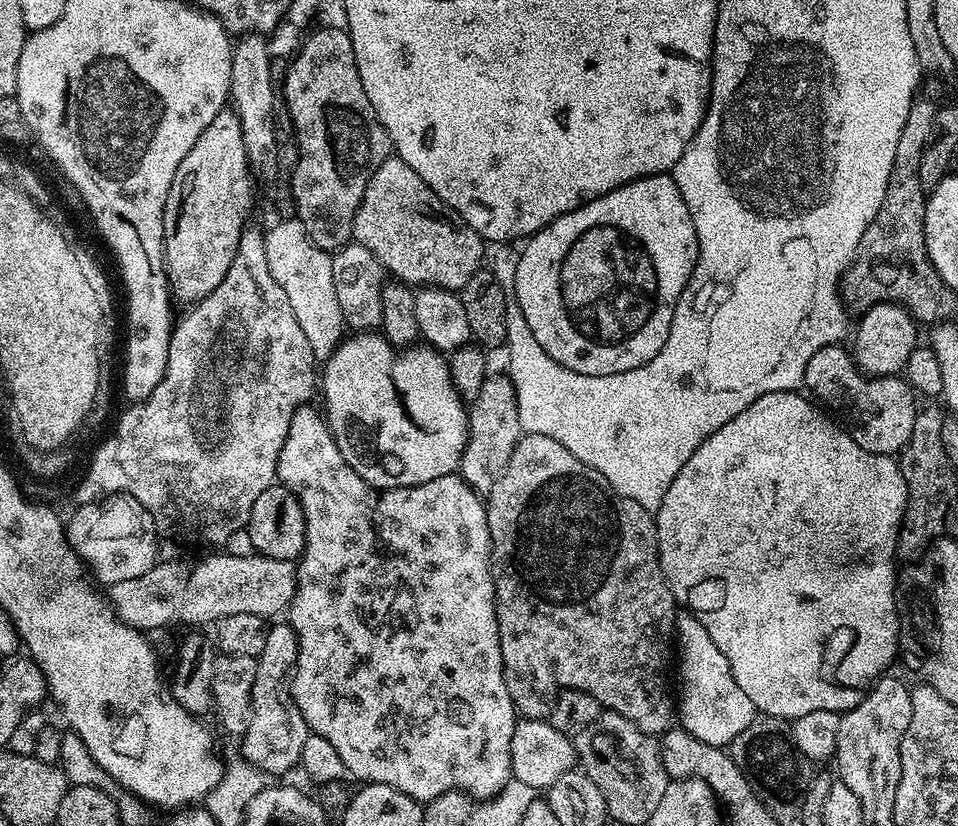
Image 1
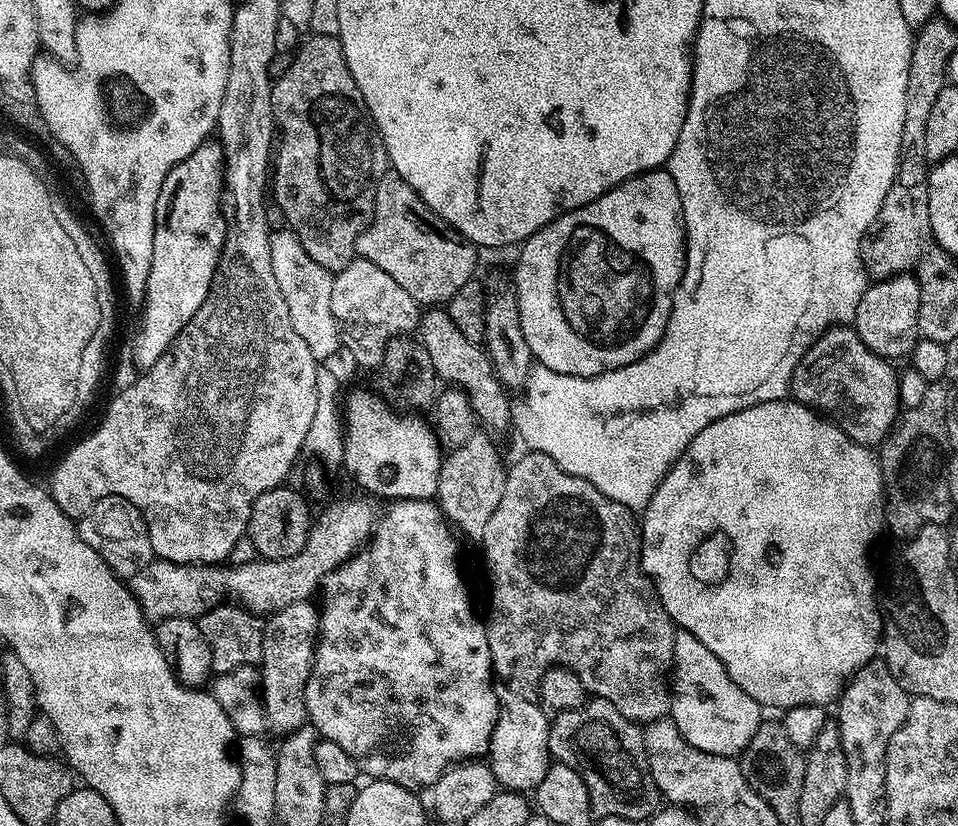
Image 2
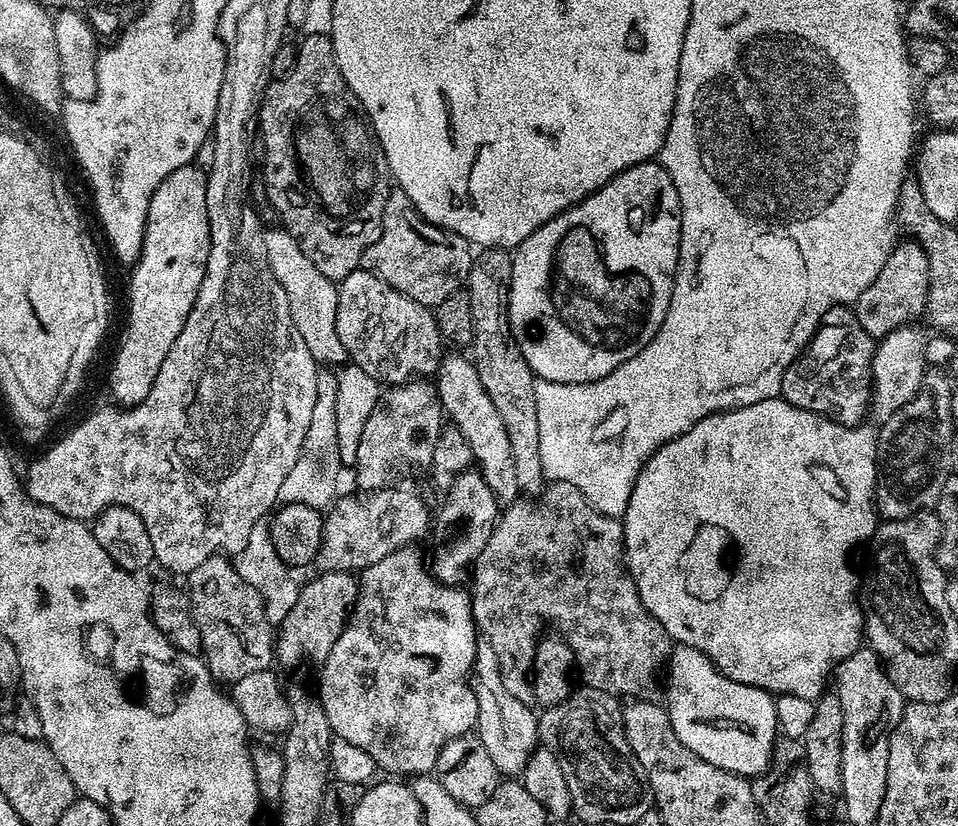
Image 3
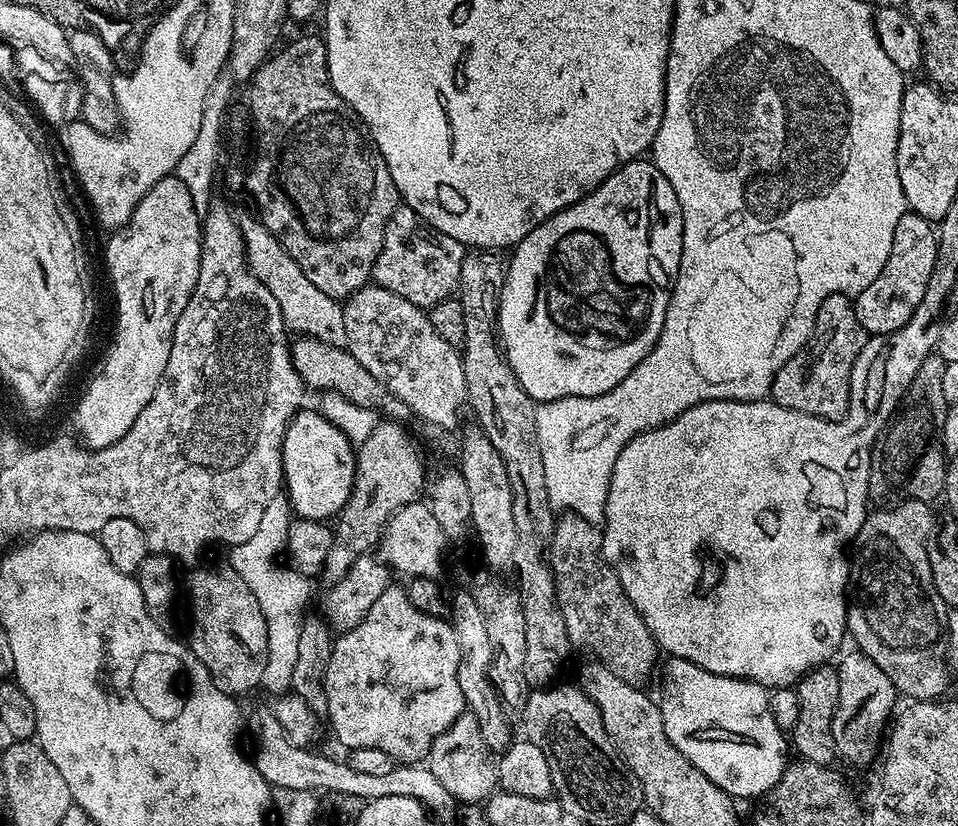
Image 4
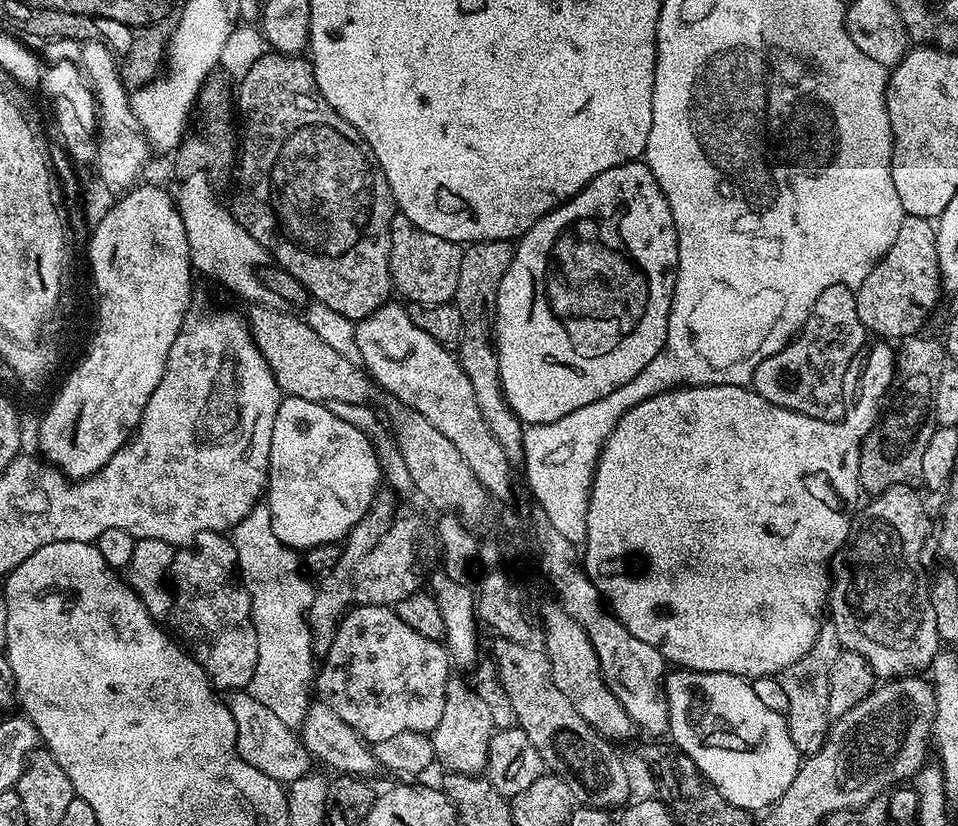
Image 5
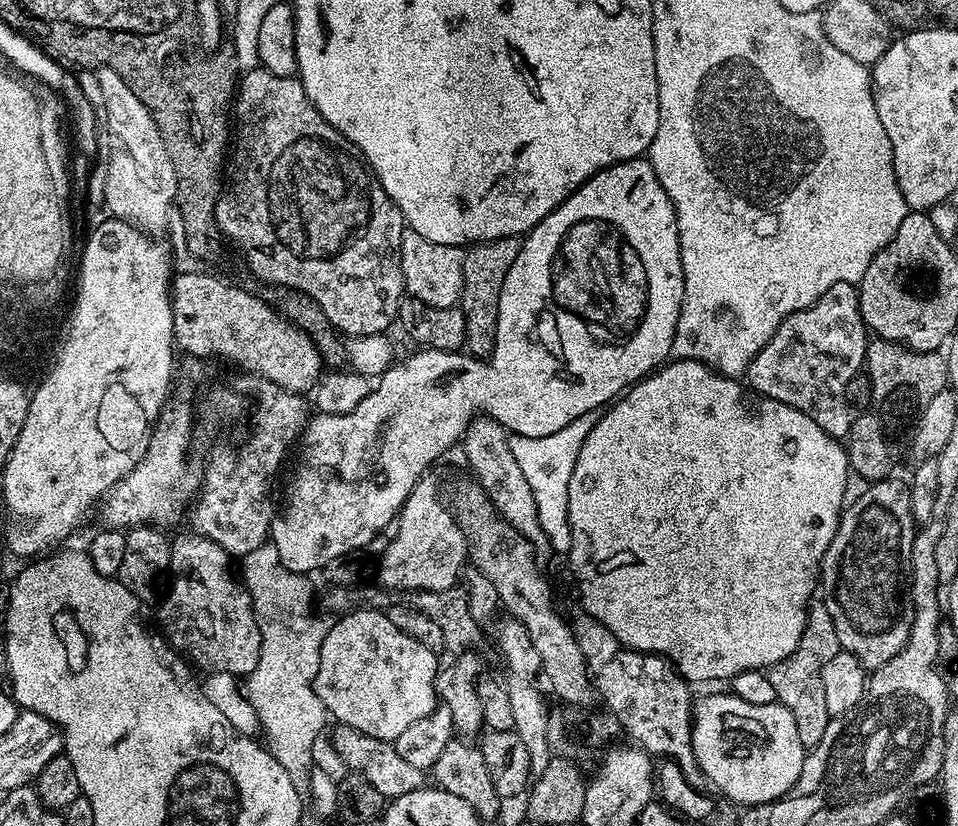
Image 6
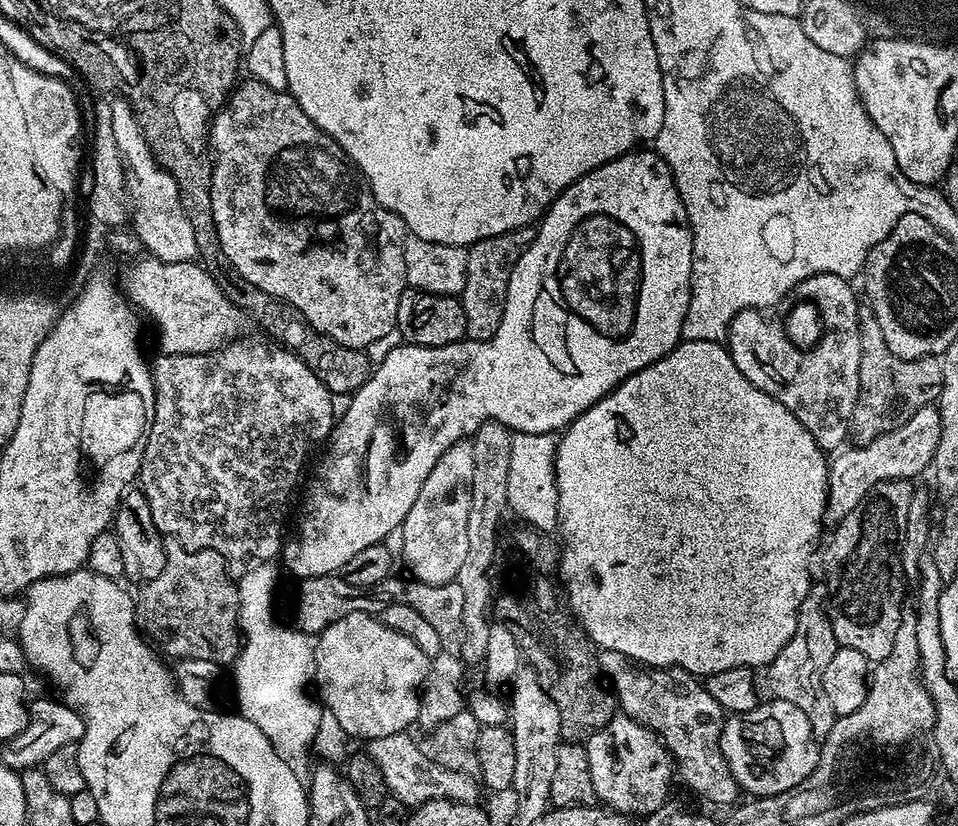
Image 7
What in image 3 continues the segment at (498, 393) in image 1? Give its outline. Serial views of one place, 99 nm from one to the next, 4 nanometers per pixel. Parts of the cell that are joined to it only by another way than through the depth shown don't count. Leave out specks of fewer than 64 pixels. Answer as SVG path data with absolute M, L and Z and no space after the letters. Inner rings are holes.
M472 468L457 477L443 498L445 500L440 512L436 514L436 540L432 560L430 556L430 571L441 584L458 586L463 583L462 579L467 579L472 564L489 541L499 517L500 506L480 472Z

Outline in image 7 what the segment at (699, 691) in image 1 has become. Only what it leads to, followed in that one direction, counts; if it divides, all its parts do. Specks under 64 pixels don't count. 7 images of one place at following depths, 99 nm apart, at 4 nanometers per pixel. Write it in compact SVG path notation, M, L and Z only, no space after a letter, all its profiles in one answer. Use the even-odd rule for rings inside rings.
M775 698L769 699L769 701L769 704L767 704L767 702L757 704L756 708L749 712L737 712L729 715L727 719L725 719L724 728L720 731L720 755L723 756L726 766L730 770L730 774L738 782L740 789L745 793L751 794L753 797L782 794L786 790L798 786L816 769L817 753L814 751L812 731L810 730L810 722L806 722L806 714L802 714L802 710L798 710L798 706L790 706L790 702L782 702Z

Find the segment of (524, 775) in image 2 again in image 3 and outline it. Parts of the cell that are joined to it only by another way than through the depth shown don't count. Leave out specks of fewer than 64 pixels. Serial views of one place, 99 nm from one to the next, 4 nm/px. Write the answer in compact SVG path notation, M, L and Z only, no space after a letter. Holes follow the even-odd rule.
M485 639L476 644L475 662L472 667L470 683L478 702L478 718L476 719L476 737L488 752L499 775L514 778L521 775L528 765L529 758L539 747L539 719L525 701L514 698L502 680L498 666L498 656L494 648Z

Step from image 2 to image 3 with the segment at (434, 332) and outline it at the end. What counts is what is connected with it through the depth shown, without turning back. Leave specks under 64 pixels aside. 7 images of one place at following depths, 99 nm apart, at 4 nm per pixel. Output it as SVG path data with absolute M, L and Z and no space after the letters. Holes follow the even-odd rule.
M445 353L441 357L439 370L434 378L437 401L453 427L464 436L466 446L470 446L475 470L480 472L497 501L507 506L521 495L518 474L514 470L514 454L510 451L510 438L506 437L502 418L481 384L475 363L467 355L464 356Z

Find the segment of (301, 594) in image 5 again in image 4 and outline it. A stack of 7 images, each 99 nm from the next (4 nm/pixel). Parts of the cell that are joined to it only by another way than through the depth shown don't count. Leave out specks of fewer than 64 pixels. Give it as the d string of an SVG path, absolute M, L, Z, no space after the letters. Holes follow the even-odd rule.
M267 523L260 524L258 530L246 538L246 542L231 545L230 563L253 592L261 607L262 617L265 618L266 664L263 687L284 690L294 678L294 665L298 659L298 633L301 632L302 622L309 611L308 599L312 596L312 588L308 585L311 584L309 577L282 563L288 542L287 531L268 532L268 527Z

